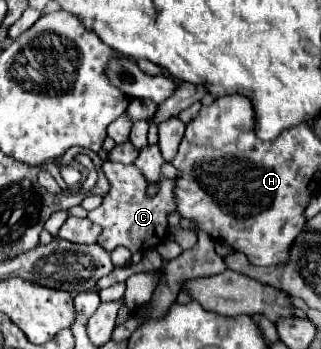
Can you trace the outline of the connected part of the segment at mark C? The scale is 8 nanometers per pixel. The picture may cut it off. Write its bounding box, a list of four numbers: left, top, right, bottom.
[89,160,177,254]

